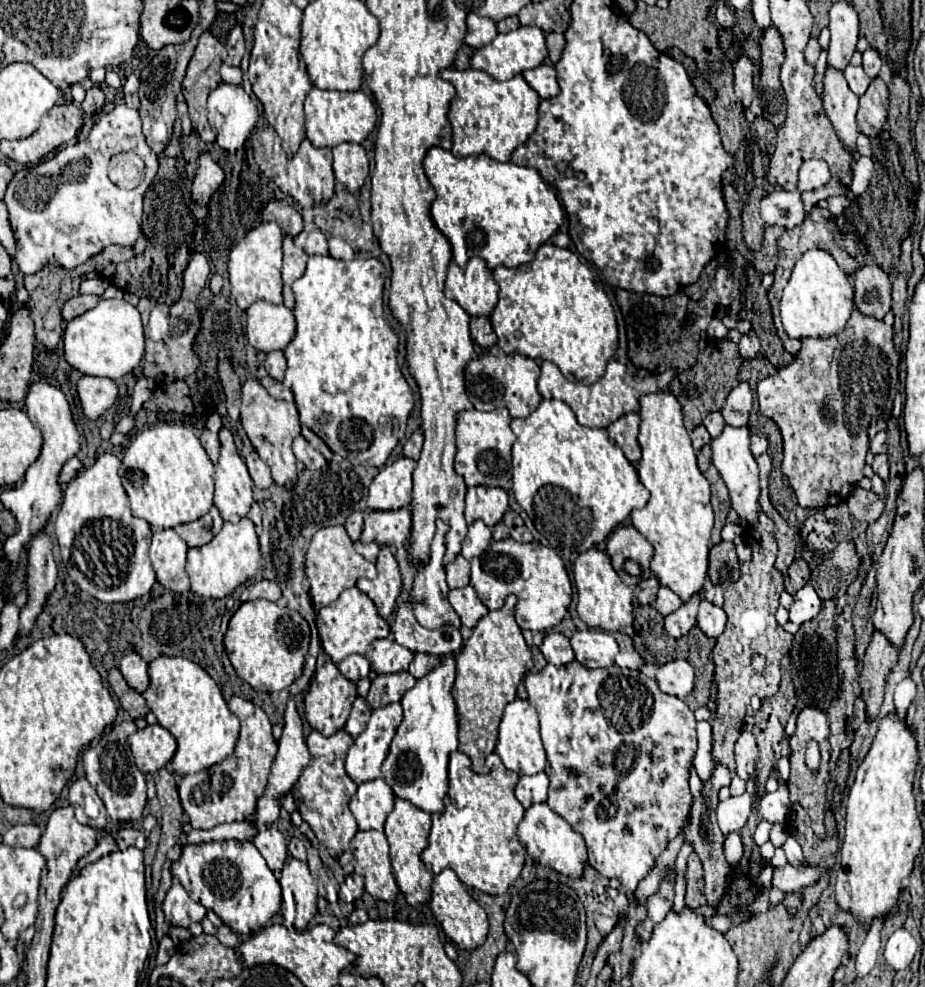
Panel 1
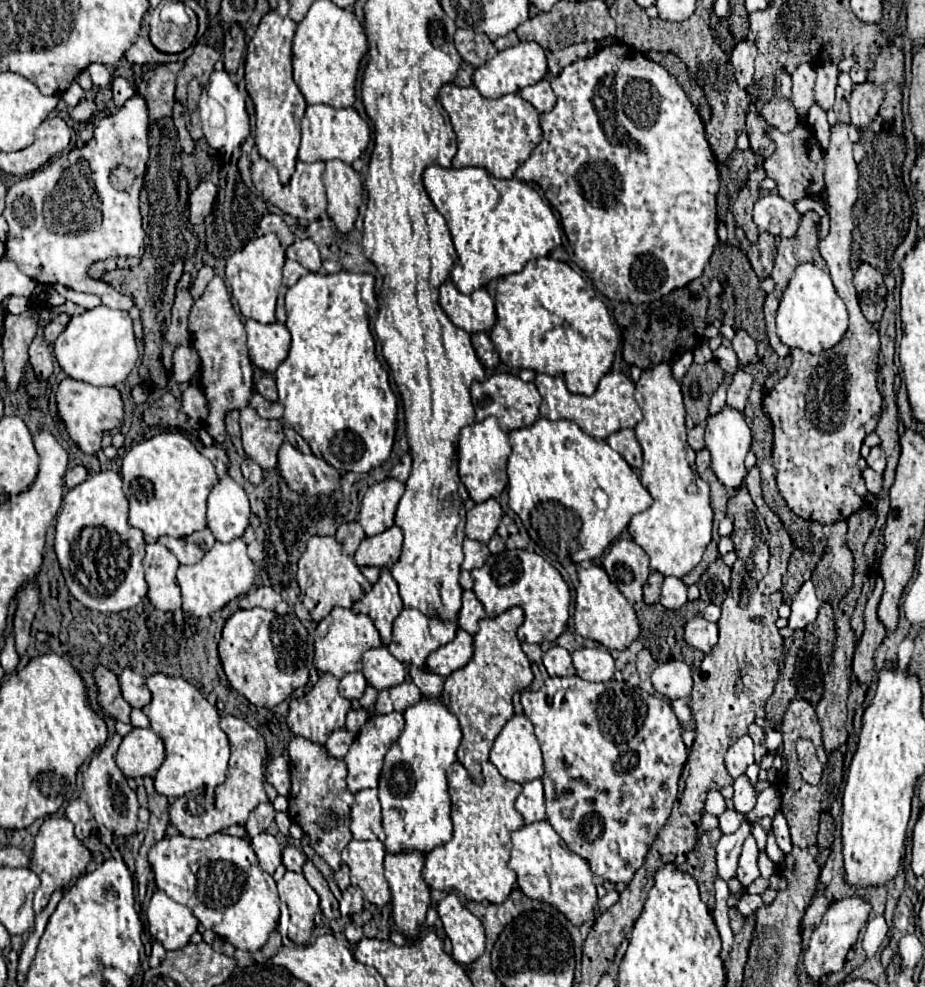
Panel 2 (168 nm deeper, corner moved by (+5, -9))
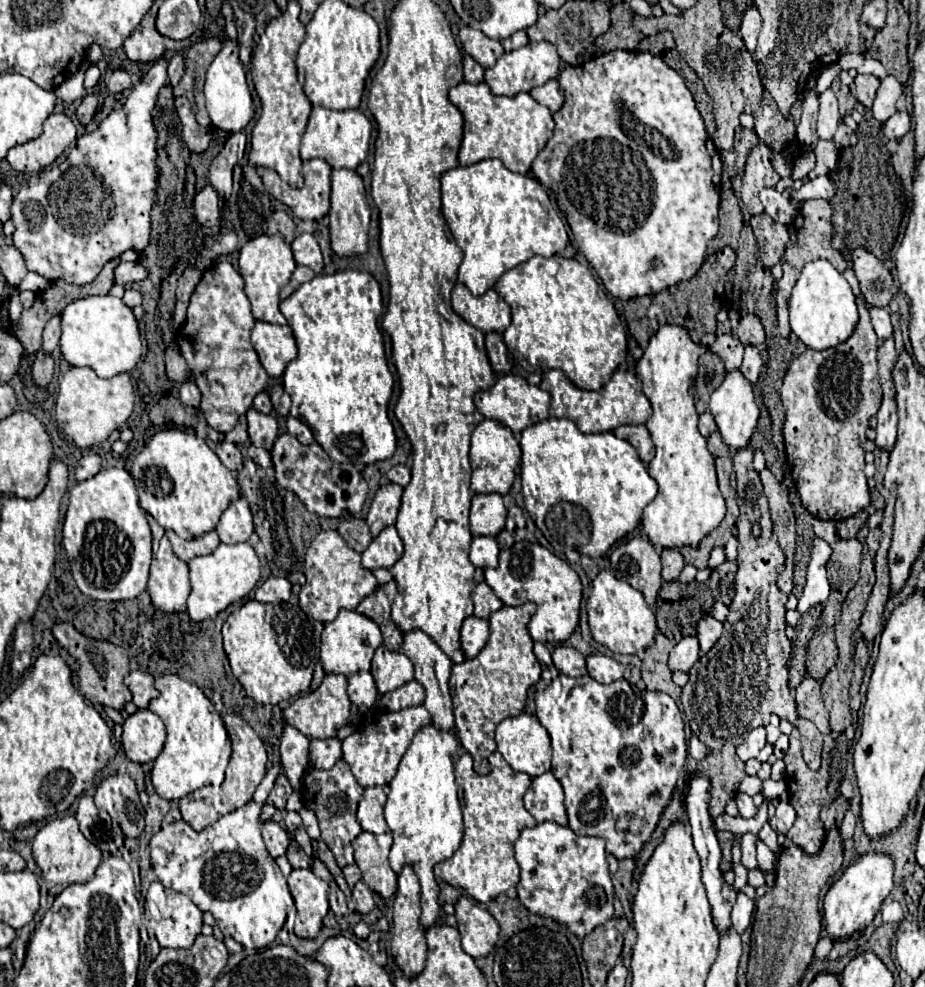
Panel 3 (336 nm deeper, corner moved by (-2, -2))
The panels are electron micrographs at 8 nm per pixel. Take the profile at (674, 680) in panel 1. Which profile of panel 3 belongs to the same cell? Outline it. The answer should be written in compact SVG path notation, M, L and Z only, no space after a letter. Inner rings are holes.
M686 636L682 638L674 650L670 652L670 660L668 660L668 666L670 670L682 670L682 672L688 672L694 662L698 660L698 652L700 652L700 646L698 646L698 638L696 636Z

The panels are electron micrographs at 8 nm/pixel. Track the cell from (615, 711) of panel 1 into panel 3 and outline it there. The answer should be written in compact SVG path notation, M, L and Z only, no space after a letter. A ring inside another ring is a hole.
M560 674L548 688L540 690L534 694L536 700L536 716L540 720L540 724L548 730L551 739L552 758L551 771L558 782L564 786L564 794L566 794L566 812L568 812L568 820L570 820L570 828L580 834L580 836L600 836L606 840L606 852L614 854L618 860L622 858L636 858L642 844L652 836L652 832L656 830L656 824L660 820L662 810L668 806L672 790L676 786L676 780L680 776L680 772L684 770L684 762L686 762L686 742L684 742L684 722L680 716L680 710L676 706L676 702L670 696L664 696L662 692L648 692L648 690L638 690L634 692L634 688L626 682L626 680L618 680L612 684L600 684L590 676L580 676L580 678L570 678Z

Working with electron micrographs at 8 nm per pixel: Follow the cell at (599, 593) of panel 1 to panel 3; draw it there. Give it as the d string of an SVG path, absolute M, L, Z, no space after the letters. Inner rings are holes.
M602 570L594 582L592 592L586 604L588 610L588 624L594 640L616 654L638 654L654 644L656 636L656 616L646 604L640 590L632 588L628 582L620 582L614 578L612 572Z

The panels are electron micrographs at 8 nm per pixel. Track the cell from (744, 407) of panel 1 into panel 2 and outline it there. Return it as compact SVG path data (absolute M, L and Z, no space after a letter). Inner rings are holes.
M739 367L737 373L735 373L735 377L733 377L733 383L729 385L727 405L733 407L733 409L737 409L739 413L743 413L743 409L745 409L747 395L749 395L749 389L751 389L751 381L753 381L753 377Z

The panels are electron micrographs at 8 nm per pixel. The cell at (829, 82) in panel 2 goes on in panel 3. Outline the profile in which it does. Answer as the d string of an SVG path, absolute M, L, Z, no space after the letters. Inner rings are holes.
M826 90L820 94L820 112L818 112L818 136L822 140L832 140L834 132L840 122L840 112L838 112L838 102L832 90Z

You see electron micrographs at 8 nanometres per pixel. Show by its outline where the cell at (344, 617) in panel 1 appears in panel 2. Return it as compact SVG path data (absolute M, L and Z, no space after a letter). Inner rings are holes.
M335 607L315 629L315 657L313 665L323 673L333 673L337 679L351 671L361 671L361 657L369 647L381 647L379 631L367 615L353 613L351 609Z

